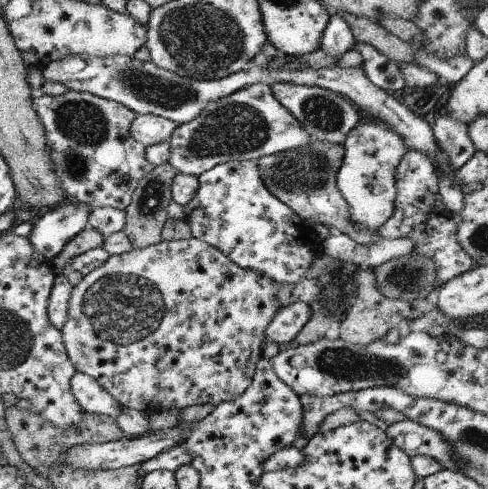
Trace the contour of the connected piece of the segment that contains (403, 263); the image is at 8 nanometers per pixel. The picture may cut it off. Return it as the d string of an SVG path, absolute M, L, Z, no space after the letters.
M408 254L371 269L378 274L376 289L390 299L425 300L436 288L436 263L422 255Z

